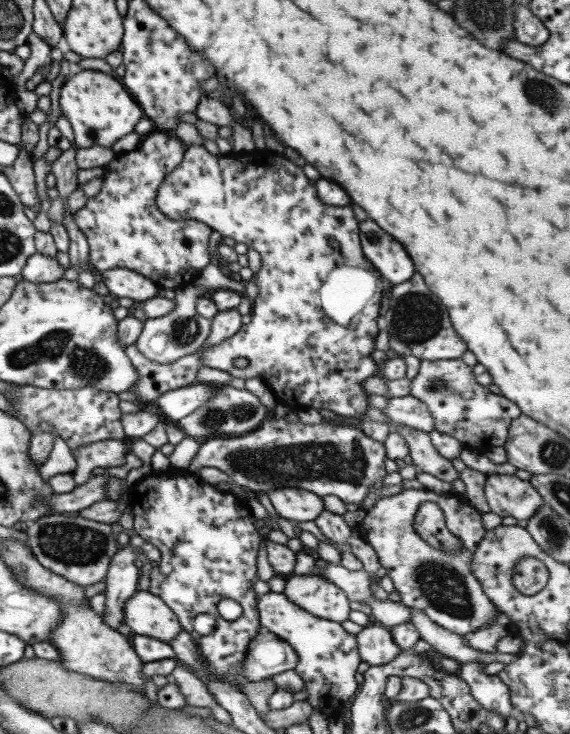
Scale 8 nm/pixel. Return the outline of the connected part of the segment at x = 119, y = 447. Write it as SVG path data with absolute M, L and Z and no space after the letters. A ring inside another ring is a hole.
M106 439L78 447L73 452L77 463L73 472L76 485L85 484L97 471L106 470L111 466L123 466L128 453L130 448L126 448L123 439Z

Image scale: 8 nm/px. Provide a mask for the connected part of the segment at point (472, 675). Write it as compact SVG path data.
M478 662L460 663L458 675L468 683L471 695L486 710L506 714L506 716L515 714L510 703L508 685L504 684L498 675L486 674L485 667L486 664L478 664Z

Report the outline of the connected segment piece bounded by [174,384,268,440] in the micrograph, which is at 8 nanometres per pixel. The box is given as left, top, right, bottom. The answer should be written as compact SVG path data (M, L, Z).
M218 385L216 394L212 396L212 400L200 408L196 408L192 414L184 416L174 424L188 437L198 438L203 440L205 438L222 438L237 435L244 435L253 431L260 426L264 420L268 410L262 402L258 399L258 396L254 395L247 389L234 388L231 385Z

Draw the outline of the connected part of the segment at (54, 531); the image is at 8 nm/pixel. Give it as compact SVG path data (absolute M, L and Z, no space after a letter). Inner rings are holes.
M73 514L44 516L30 522L25 533L28 535L29 549L44 568L84 590L107 578L111 558L119 551L117 536L110 524L85 520Z

